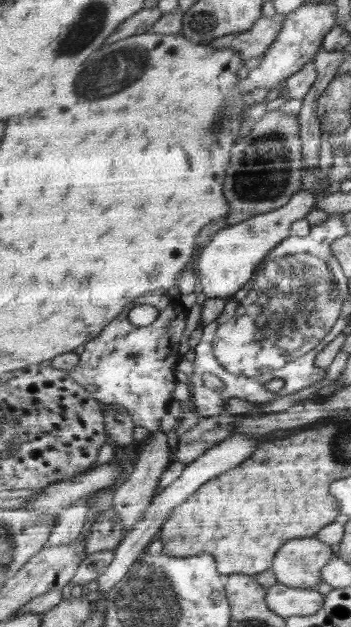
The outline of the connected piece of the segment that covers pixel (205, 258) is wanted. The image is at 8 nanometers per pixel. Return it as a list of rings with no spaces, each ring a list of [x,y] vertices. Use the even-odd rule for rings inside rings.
[[[304,190],[294,195],[285,207],[266,212],[265,215],[254,216],[230,227],[226,226],[215,234],[197,256],[198,284],[201,284],[201,293],[205,298],[227,300],[243,286],[251,285],[255,273],[259,268],[263,268],[263,264],[267,264],[266,256],[289,236],[291,222],[305,218],[315,207],[315,202],[313,193]]]

